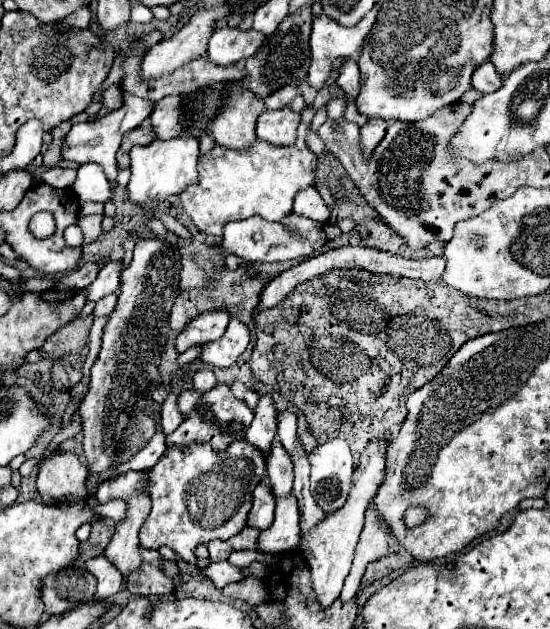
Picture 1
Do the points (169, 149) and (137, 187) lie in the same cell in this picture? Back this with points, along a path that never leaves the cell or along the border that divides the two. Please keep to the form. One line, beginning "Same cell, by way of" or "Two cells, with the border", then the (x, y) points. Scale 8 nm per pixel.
Same cell, by way of (159, 177)

